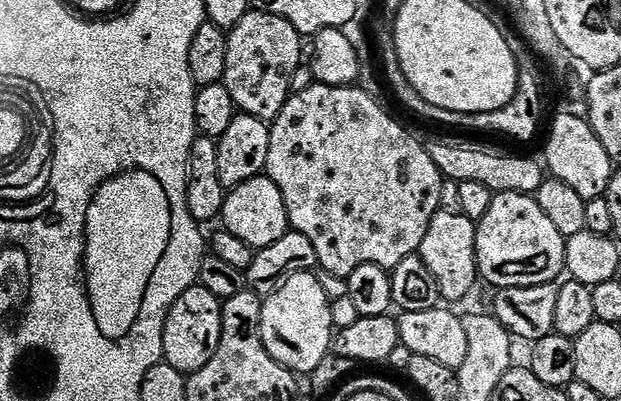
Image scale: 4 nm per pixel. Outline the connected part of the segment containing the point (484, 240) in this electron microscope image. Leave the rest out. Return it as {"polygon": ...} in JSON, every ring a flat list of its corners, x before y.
{"polygon":[[502,191,492,196,492,204,486,213,486,217,482,217,476,223,476,269,481,280,484,279,492,286,492,289,499,289,501,287,529,287,530,285,542,285,543,283,550,283,561,278,562,272,565,270,564,266,564,241,566,236,558,233,558,229,546,217,546,213,542,213,542,205,538,205,538,201,531,195,523,195,522,193,510,193,509,191]]}

